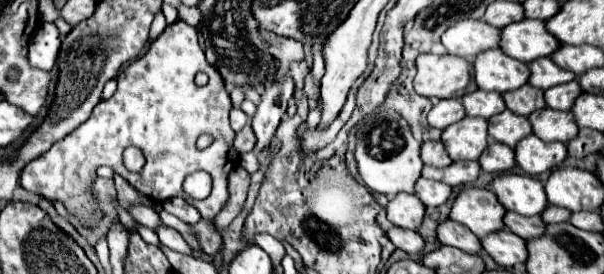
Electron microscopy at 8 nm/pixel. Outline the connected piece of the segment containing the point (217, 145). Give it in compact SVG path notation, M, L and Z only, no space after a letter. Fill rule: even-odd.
M178 19L164 29L144 57L132 61L118 75L118 89L110 99L100 101L80 127L22 169L20 185L52 203L60 201L70 215L92 229L102 217L92 183L96 179L96 169L106 165L152 201L162 203L172 197L182 197L198 209L202 219L214 219L228 201L226 163L234 141L234 131L228 123L230 109L230 95L224 89L220 73L208 65L198 45L196 29ZM198 71L210 77L208 85L198 87L194 83ZM202 133L214 135L214 143L198 151L196 139ZM126 147L138 147L144 153L146 165L140 173L130 173L124 167L122 153ZM192 171L206 171L212 175L212 193L206 201L196 201L182 191L182 183ZM144 183L150 189L144 189Z

